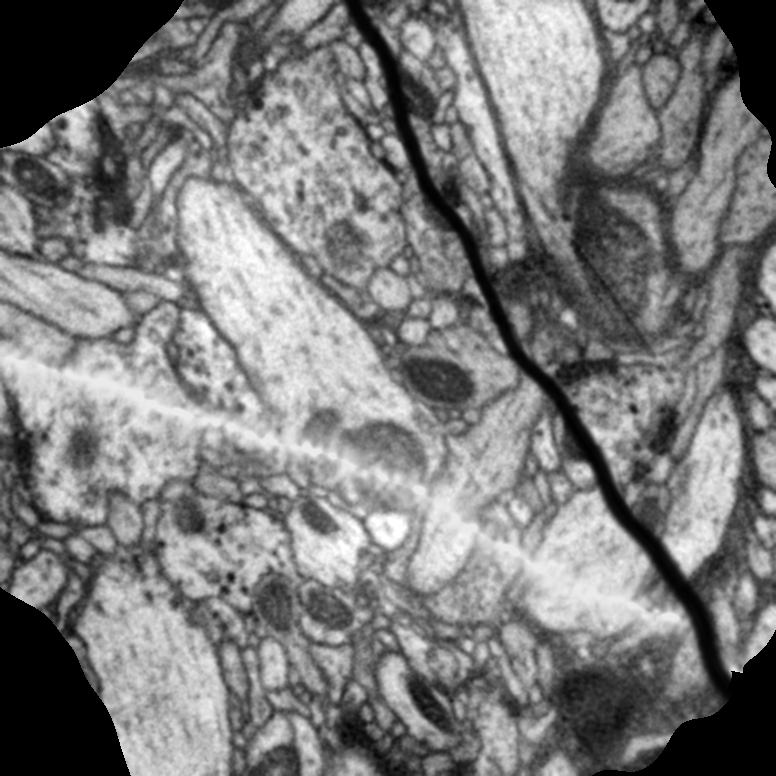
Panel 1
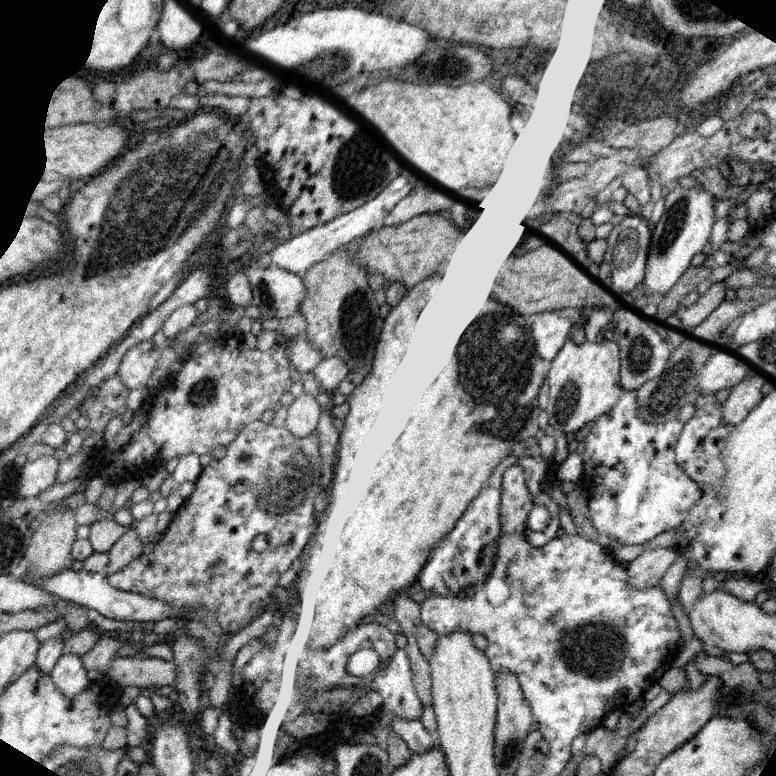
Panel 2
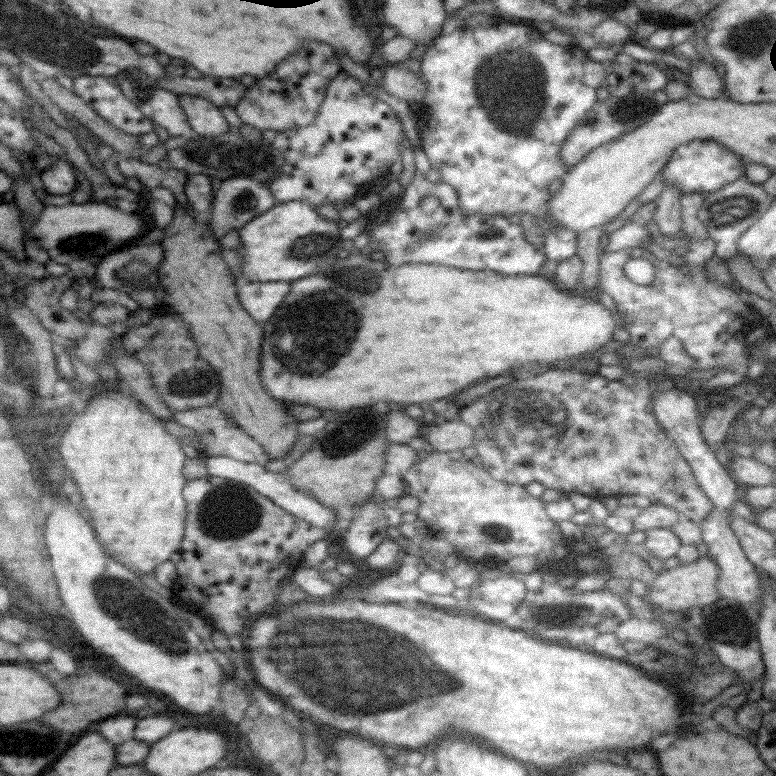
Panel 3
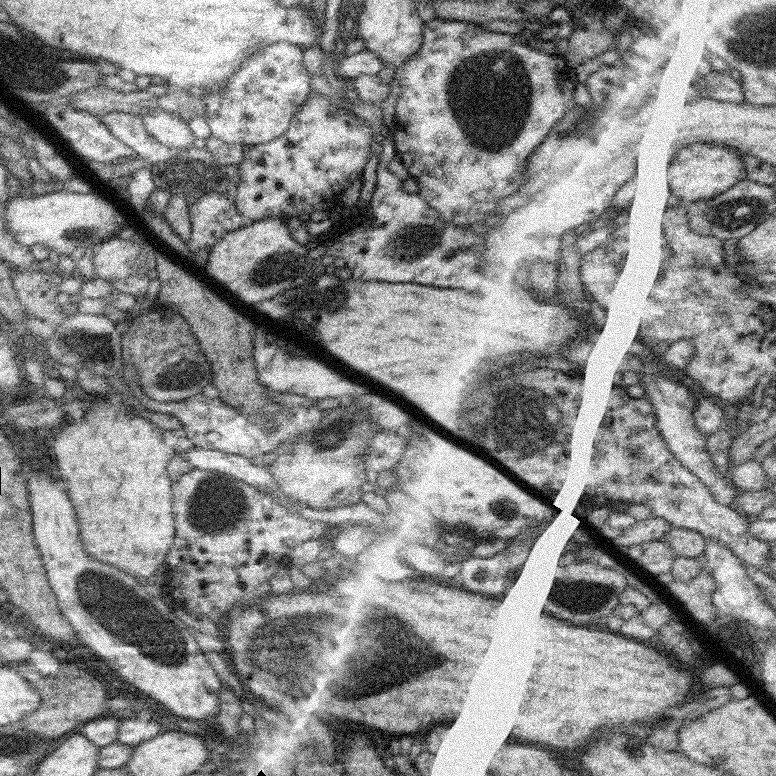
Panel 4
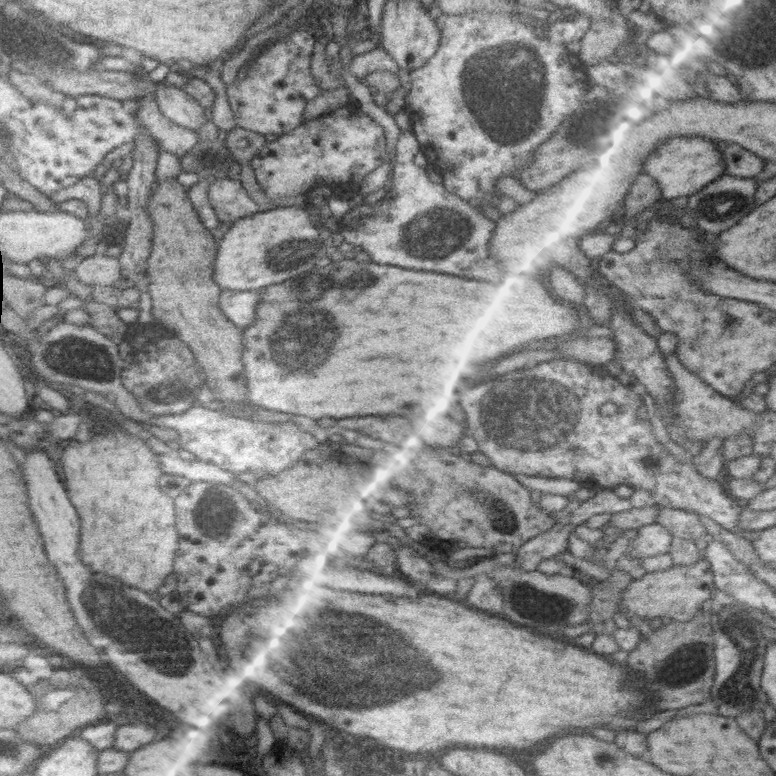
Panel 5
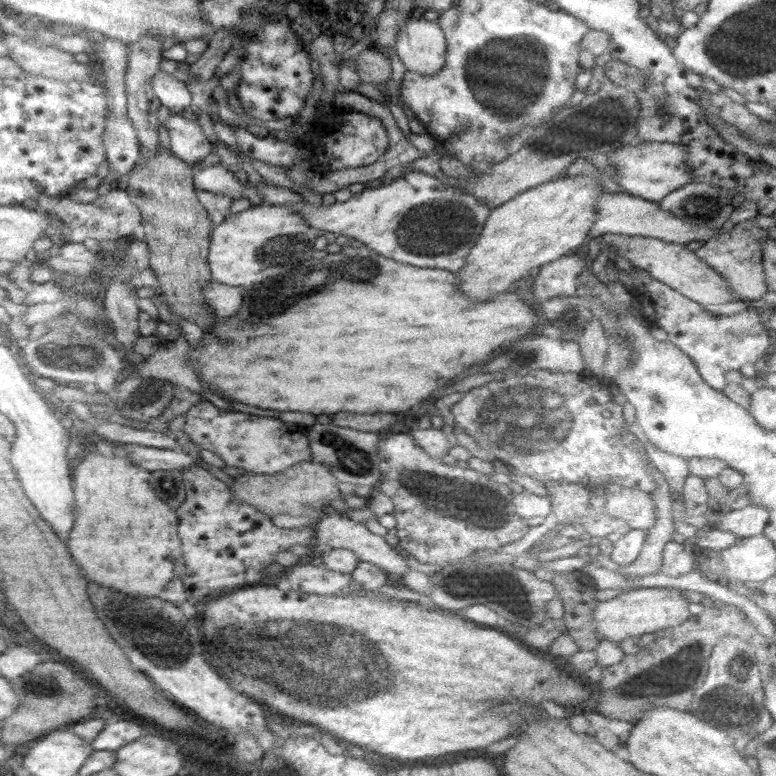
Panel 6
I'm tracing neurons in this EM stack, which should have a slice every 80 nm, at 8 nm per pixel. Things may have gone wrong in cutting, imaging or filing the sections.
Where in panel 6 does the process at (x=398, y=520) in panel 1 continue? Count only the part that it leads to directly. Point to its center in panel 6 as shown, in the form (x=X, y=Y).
(x=225, y=302)

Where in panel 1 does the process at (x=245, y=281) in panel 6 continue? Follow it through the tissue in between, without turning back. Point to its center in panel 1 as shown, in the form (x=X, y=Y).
(x=326, y=541)

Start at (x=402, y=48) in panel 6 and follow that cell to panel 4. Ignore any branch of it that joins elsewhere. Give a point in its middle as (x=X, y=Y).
(x=389, y=23)

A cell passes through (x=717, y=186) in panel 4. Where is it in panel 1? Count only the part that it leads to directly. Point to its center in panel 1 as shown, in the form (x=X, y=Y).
(x=12, y=224)

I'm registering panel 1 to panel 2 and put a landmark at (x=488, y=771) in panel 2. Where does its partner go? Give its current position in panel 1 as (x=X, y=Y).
(x=5, y=297)

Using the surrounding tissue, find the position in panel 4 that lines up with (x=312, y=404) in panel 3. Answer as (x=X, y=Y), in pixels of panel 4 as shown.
(x=310, y=391)

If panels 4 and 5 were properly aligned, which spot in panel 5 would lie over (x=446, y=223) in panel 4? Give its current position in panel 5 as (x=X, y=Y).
(x=471, y=215)

